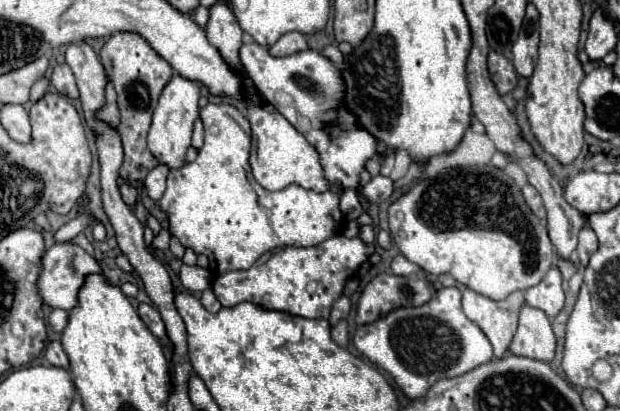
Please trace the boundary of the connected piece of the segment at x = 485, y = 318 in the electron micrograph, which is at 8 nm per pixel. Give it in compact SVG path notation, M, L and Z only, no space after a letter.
M473 290L463 292L463 312L485 332L493 344L495 358L503 358L507 354L511 338L517 330L517 312L523 302L523 292L513 292L501 302L481 296Z

